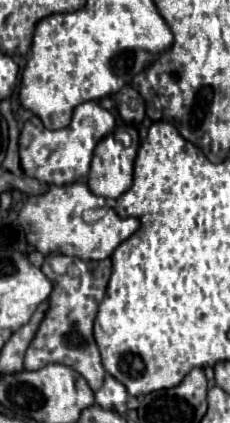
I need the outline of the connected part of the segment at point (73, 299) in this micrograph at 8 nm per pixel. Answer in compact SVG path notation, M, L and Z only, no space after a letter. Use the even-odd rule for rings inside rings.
M68 255L46 257L42 271L54 283L50 295L50 309L40 323L24 359L24 369L42 369L48 363L62 363L78 371L88 385L96 391L104 383L104 367L100 361L100 351L92 335L92 323L96 319L98 303L104 299L108 277L110 277L110 259L102 261L80 261Z

